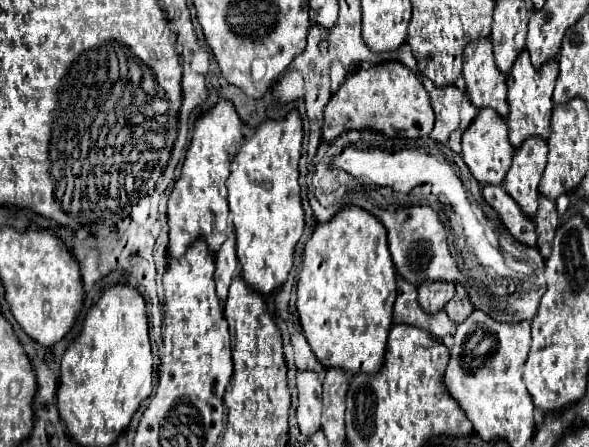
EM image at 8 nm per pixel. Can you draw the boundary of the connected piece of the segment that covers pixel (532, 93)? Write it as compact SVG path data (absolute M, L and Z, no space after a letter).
M523 50L519 54L519 58L515 60L511 72L507 74L507 100L509 100L509 116L507 116L507 124L509 124L509 142L517 148L525 138L529 136L541 136L541 138L549 138L549 118L553 112L553 86L555 86L555 78L557 78L559 66L557 60L549 60L545 62L539 70L531 66L529 62L529 54Z

